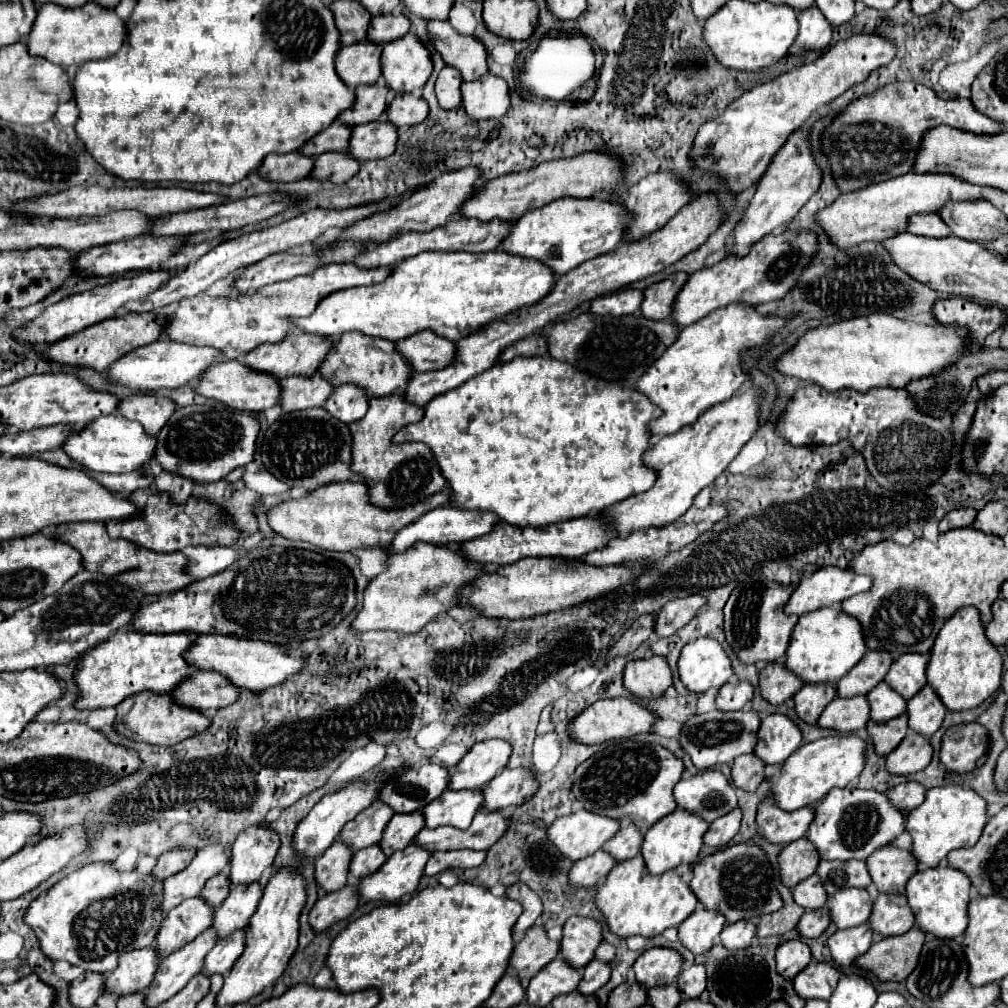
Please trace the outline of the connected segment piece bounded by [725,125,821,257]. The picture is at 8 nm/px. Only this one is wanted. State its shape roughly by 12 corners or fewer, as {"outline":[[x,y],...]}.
{"outline":[[809,125],[775,153],[727,255],[789,223],[819,189]]}

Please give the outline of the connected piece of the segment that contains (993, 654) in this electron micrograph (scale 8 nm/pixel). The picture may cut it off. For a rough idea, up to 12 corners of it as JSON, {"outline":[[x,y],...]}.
{"outline":[[959,609],[929,655],[927,683],[949,711],[1001,687],[1003,657],[979,611]]}

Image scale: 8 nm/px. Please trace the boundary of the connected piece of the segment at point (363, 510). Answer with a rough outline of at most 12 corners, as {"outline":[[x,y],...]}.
{"outline":[[363,481],[329,483],[269,509],[269,527],[325,551],[389,545],[449,489],[399,511]]}

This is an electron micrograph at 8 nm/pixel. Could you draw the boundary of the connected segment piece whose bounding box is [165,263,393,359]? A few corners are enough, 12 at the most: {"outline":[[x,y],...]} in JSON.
{"outline":[[325,265],[259,291],[195,295],[167,339],[249,353],[285,337],[333,291],[393,267]]}

